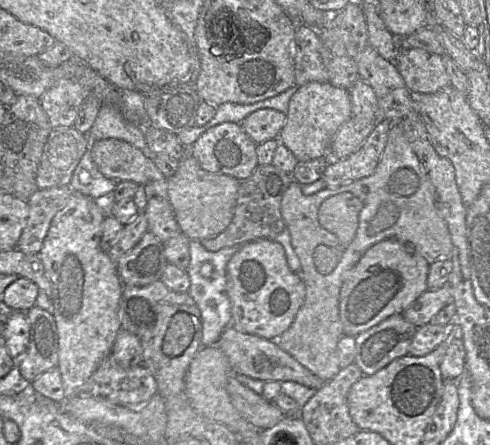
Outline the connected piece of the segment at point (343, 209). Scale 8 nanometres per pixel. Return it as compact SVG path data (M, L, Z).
M343 193L324 201L318 210L317 220L325 230L333 233L341 247L347 247L354 239L357 228L354 228L354 196Z

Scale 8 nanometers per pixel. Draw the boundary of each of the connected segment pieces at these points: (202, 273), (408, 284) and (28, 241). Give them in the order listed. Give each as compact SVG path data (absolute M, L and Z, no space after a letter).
M189 240L189 265L186 272L190 287L188 294L200 310L203 347L216 346L222 332L231 325L231 304L226 293L226 266L239 247L228 247L216 252L207 251L199 241Z
M395 239L371 246L360 260L343 275L339 314L345 336L359 334L395 314L402 314L427 289L430 263Z
M70 186L38 189L28 199L28 218L16 248L27 255L38 255L55 215L73 194Z

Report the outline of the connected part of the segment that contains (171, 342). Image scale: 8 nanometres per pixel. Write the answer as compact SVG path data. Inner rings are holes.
M175 314L163 338L162 352L170 358L182 354L190 345L194 332L195 328L188 314Z

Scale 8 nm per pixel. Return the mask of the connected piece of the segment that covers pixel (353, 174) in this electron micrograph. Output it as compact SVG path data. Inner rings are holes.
M379 118L362 146L354 154L332 160L322 174L326 189L335 189L372 175L385 148L390 122Z

